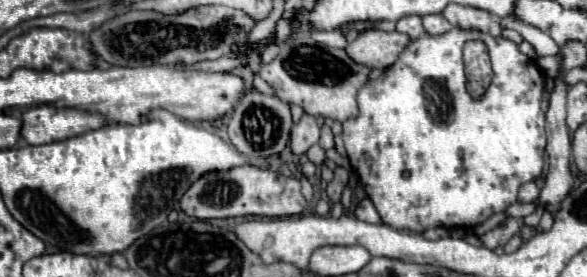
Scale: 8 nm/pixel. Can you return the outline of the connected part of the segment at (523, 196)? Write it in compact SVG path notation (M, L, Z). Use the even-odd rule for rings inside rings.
M528 182L526 186L520 188L520 192L518 192L518 202L534 202L534 200L538 198L538 194L540 194L538 186L536 186L534 182Z

